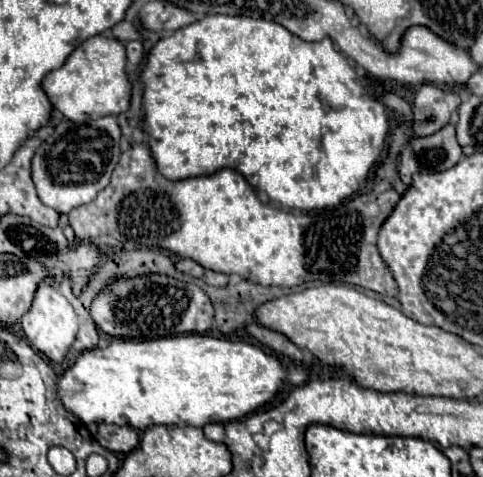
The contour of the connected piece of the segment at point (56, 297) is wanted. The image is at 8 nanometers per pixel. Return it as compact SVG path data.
M43 281L37 285L31 309L21 317L21 327L27 335L27 341L33 345L33 349L45 353L53 361L63 361L65 353L69 351L71 343L75 341L79 321L77 321L77 315L75 315L71 303L61 295L61 291L55 285Z

